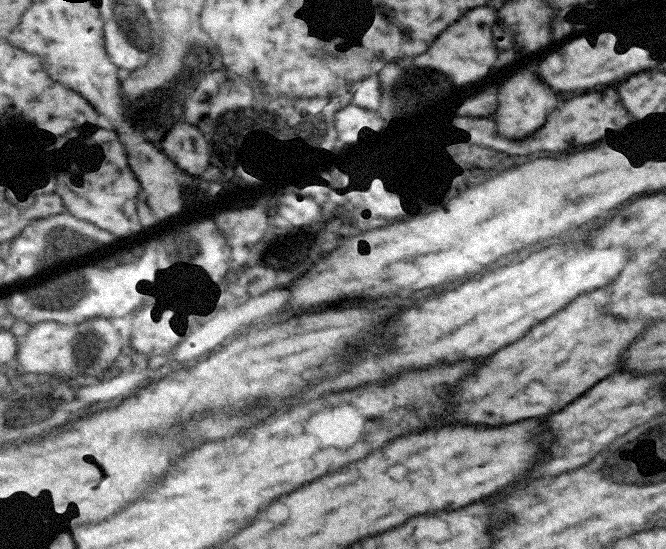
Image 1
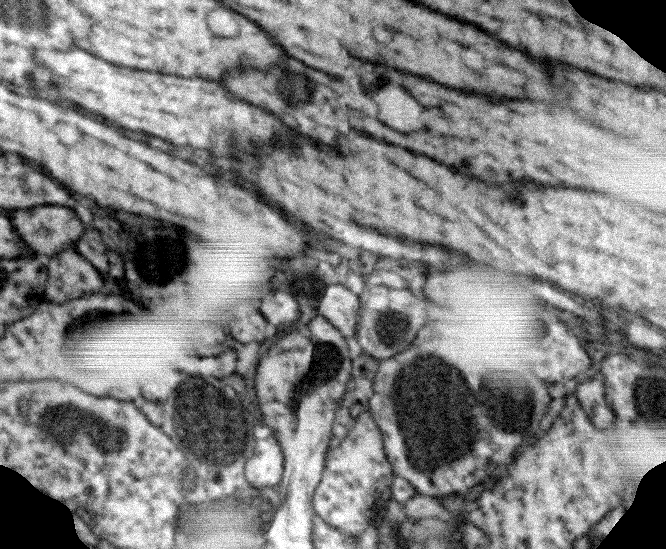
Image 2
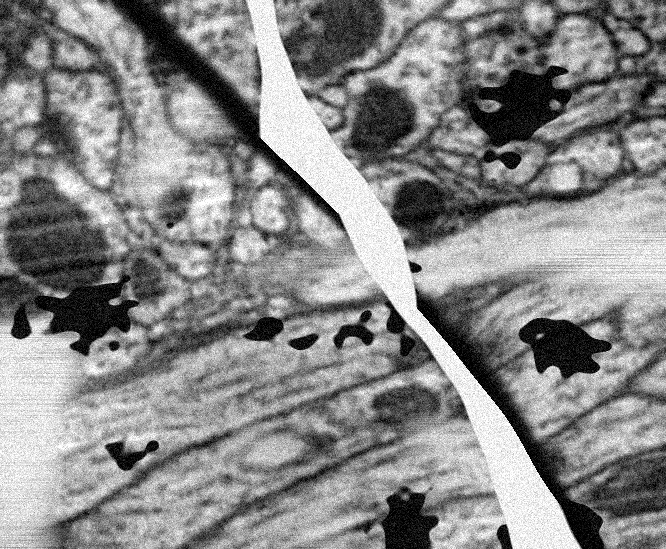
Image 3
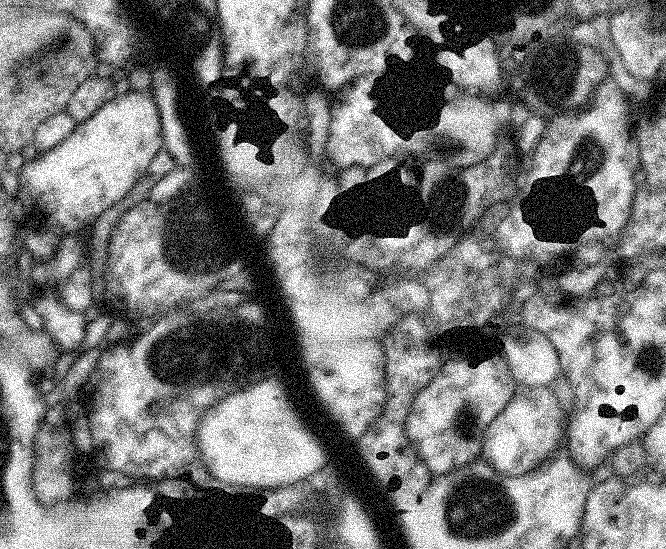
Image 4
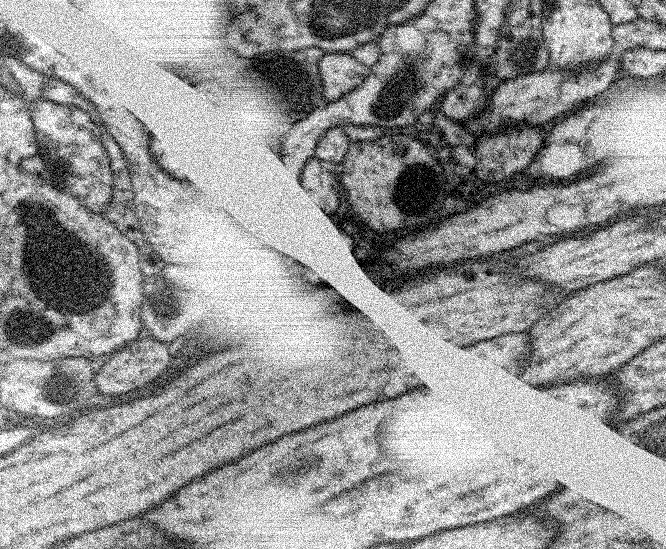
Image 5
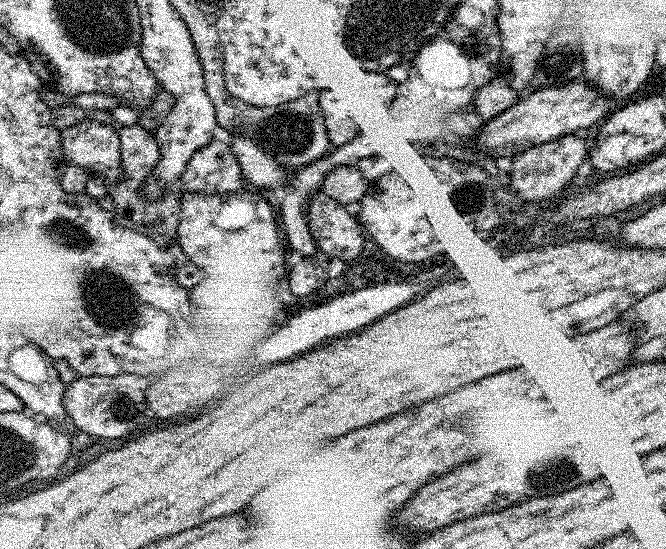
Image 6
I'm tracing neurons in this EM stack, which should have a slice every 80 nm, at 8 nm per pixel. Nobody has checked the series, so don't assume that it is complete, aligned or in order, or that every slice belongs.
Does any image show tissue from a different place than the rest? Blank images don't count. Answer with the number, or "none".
4

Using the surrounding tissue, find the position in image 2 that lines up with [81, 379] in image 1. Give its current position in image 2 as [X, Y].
[551, 317]

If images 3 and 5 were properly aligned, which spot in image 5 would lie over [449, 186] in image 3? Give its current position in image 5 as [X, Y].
[446, 167]

